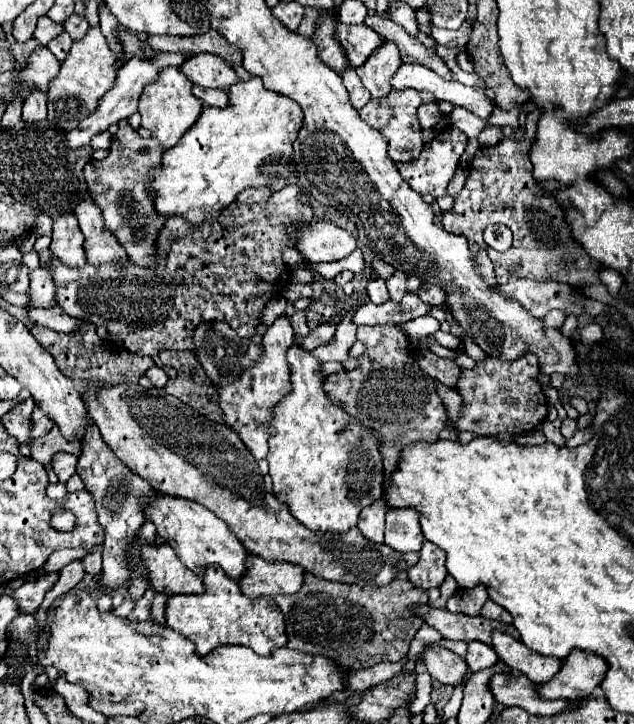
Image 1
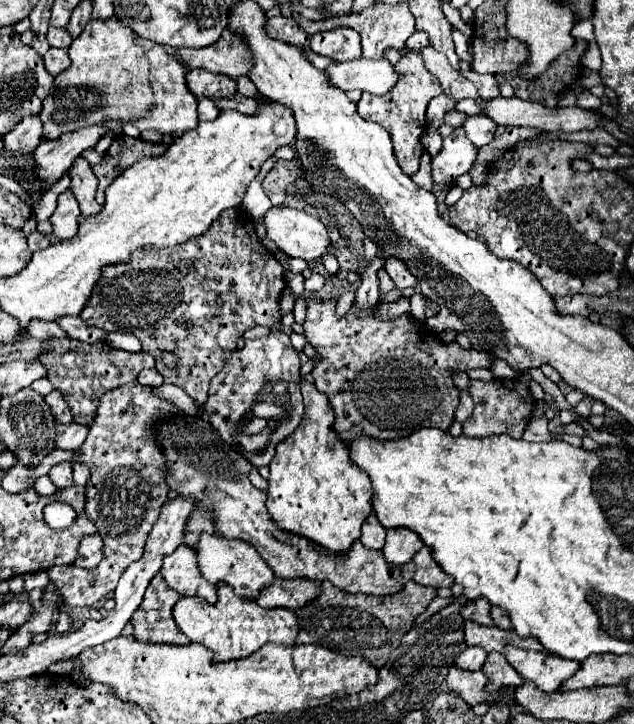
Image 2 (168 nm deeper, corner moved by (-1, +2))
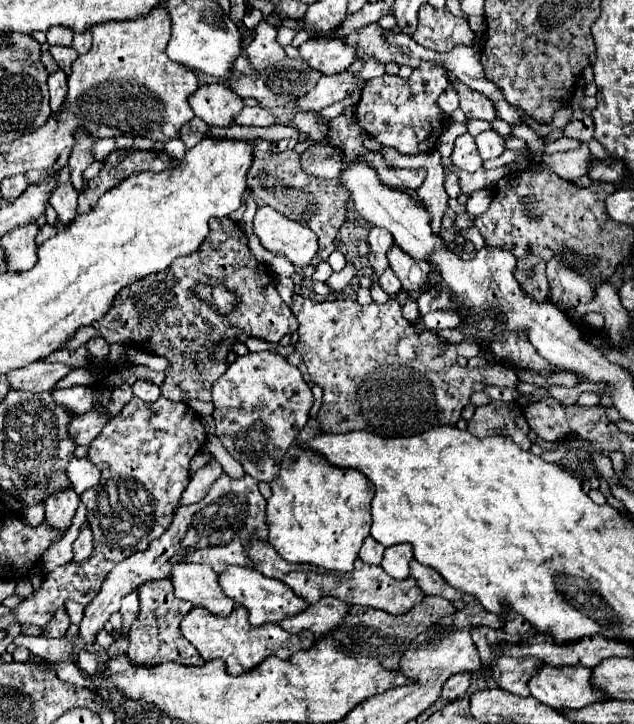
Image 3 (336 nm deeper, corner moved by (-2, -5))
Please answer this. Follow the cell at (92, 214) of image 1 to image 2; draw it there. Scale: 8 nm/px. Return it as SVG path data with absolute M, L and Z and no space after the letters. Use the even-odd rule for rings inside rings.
M78 157L72 165L72 183L70 183L70 191L74 193L82 217L90 217L90 215L98 215L102 211L102 205L98 205L98 201L94 199L96 193L96 177L92 173L92 167L86 159Z

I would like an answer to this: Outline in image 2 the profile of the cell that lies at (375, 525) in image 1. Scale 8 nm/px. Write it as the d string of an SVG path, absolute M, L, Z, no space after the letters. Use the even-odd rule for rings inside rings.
M370 513L370 517L366 517L366 521L362 525L360 541L368 549L382 549L384 547L384 539L386 539L386 529L382 529L382 525L378 525L374 513Z

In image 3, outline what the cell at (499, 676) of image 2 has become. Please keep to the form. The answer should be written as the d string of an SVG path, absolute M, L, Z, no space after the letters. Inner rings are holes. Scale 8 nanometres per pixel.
M499 658L491 668L491 676L499 688L511 690L517 696L529 696L527 682L539 672L543 660L539 658Z

